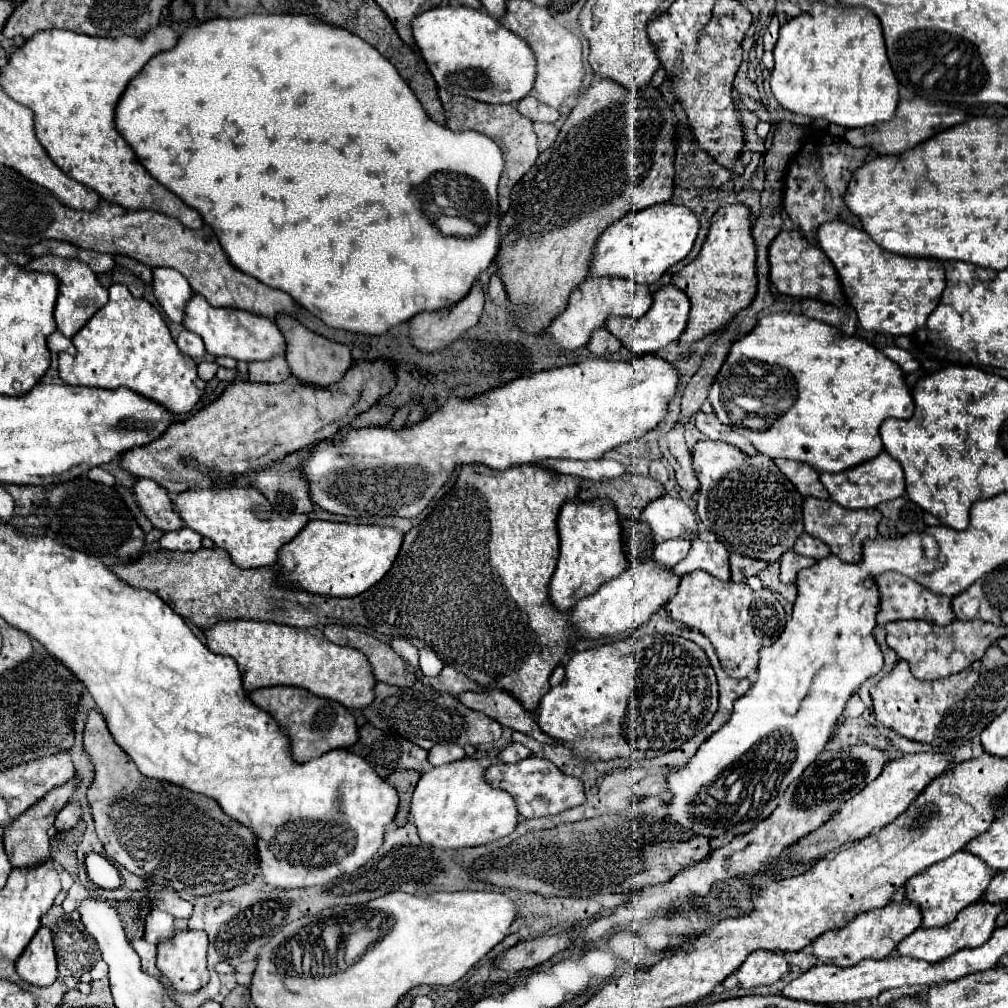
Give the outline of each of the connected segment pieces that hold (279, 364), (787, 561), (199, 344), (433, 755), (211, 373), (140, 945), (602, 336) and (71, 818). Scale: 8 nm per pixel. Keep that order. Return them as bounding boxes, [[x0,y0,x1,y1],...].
[[248,356,290,382],[780,550,816,584],[176,330,206,358],[428,744,464,766],[198,360,218,382],[132,938,162,978],[586,328,620,356],[54,802,82,830]]

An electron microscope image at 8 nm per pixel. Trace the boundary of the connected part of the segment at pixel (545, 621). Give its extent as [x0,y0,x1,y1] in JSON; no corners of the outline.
[110,464,580,710]

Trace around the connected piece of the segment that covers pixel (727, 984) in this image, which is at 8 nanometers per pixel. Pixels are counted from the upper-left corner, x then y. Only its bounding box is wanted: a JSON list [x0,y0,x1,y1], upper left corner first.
[722,950,788,990]

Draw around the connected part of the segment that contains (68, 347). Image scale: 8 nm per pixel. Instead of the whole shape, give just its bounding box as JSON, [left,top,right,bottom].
[48,330,74,354]

